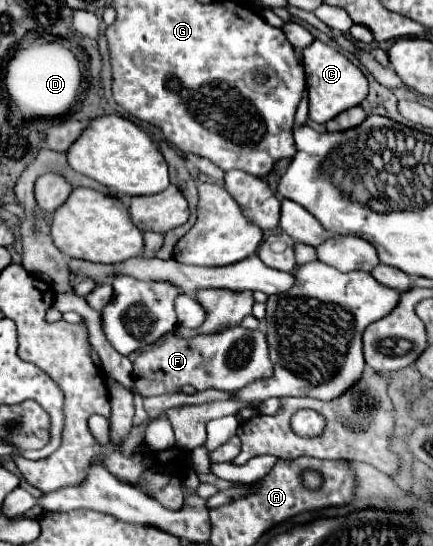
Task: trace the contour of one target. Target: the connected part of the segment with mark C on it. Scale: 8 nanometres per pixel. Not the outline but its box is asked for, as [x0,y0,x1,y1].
[301,40,367,124]

